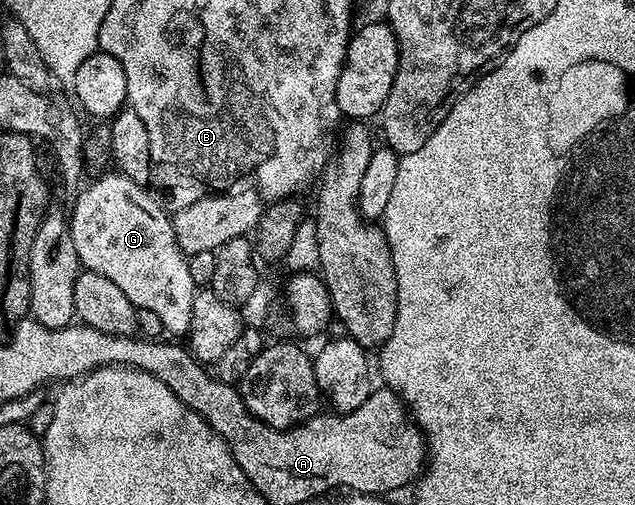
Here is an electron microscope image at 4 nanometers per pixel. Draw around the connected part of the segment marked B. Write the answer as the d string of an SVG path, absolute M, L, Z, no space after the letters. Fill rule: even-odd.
M202 37L198 49L186 49L186 53L190 53L186 85L158 113L158 129L150 121L144 121L150 152L149 184L170 200L169 208L174 211L215 191L229 190L237 177L257 174L261 165L278 157L274 105L270 105L270 97L262 97L250 85L238 53L226 49L226 45L218 45L218 41L210 41L210 37Z

